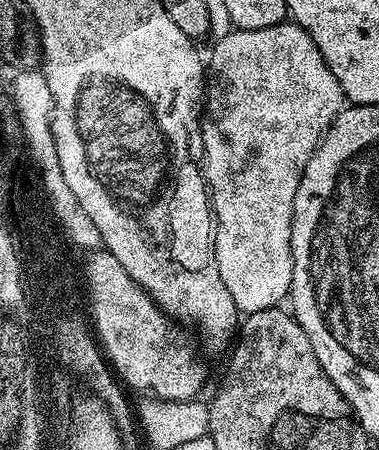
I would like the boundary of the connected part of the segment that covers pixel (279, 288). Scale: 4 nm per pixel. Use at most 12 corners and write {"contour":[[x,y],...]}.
{"contour":[[296,22],[207,56],[215,262],[238,313],[293,277],[303,170],[347,101]]}

